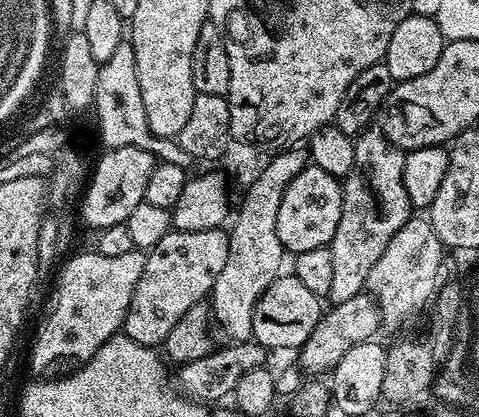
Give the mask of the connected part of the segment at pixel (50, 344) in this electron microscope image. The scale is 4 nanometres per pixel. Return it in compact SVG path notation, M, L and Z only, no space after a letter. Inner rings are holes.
M134 248L127 251L127 255L103 255L90 251L72 257L56 274L53 306L46 311L33 337L33 354L29 361L37 375L64 374L67 366L61 361L87 362L99 347L103 347L103 343L107 343L107 339L122 332L125 316L131 307L131 295L135 295L135 283L139 283L143 275L146 254Z

